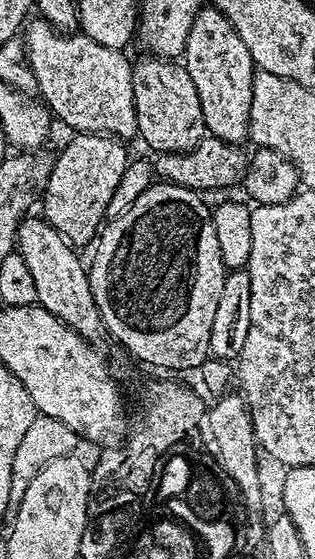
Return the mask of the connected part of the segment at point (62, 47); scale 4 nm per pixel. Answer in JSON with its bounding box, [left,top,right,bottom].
[23,19,137,142]

